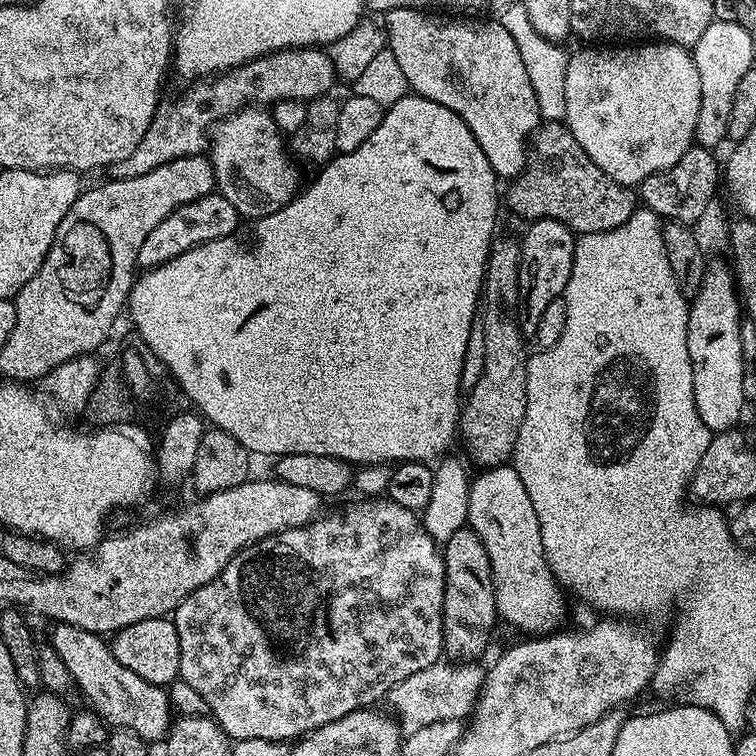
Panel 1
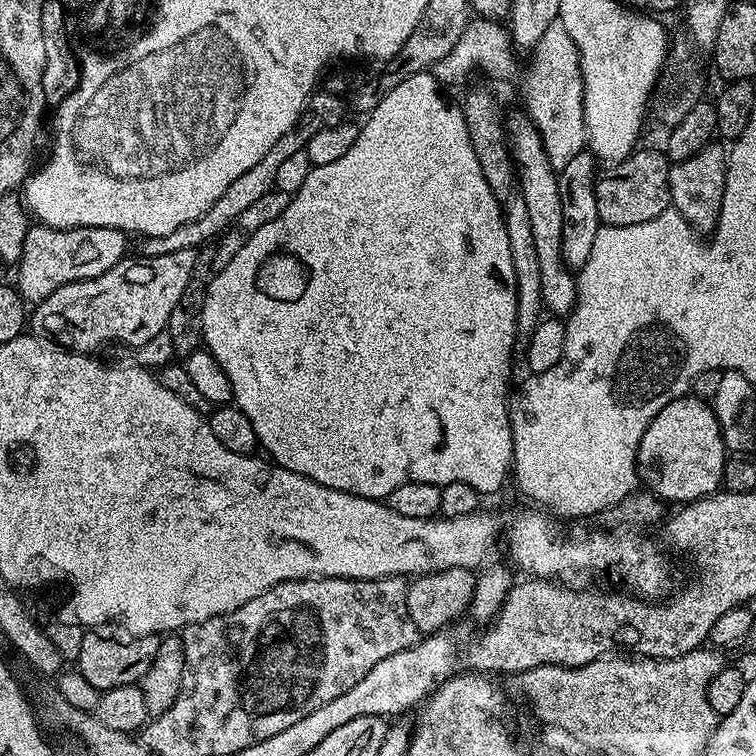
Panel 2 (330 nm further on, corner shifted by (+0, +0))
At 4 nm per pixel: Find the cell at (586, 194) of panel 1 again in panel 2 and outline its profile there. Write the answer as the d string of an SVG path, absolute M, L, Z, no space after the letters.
M644 148L633 151L627 160L621 160L596 182L598 218L604 226L634 226L658 218L668 207L668 169L670 161L663 151Z

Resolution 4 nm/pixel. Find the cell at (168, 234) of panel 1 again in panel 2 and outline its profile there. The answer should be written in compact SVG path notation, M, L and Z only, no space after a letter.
M197 249L174 250L174 254L161 256L137 255L137 260L125 258L106 274L92 280L70 282L50 298L39 301L31 309L30 320L41 324L47 335L62 348L85 354L95 353L95 348L108 344L111 340L121 340L124 344L139 346L150 342L160 332L169 327L168 319L180 304L192 271L196 268Z

